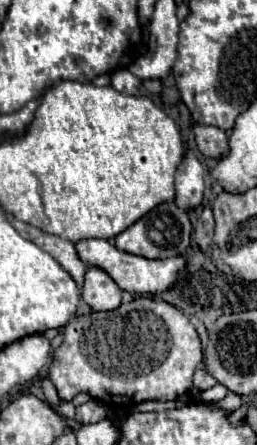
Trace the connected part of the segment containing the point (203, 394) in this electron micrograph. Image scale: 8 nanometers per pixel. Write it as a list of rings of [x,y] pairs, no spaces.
[[[216,384],[216,386],[208,388],[208,390],[198,390],[198,388],[192,388],[192,390],[190,390],[192,402],[218,402],[218,400],[222,400],[226,394],[228,394],[228,388],[222,386],[222,384]]]

